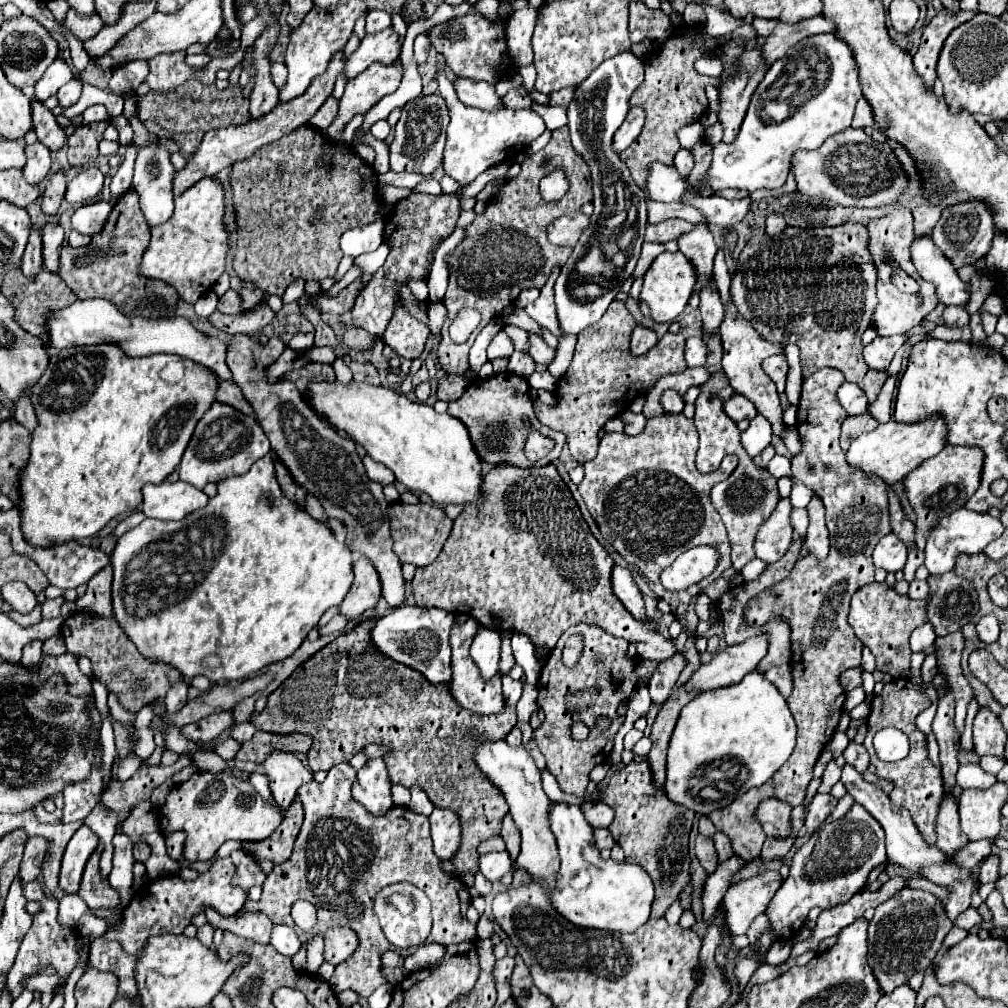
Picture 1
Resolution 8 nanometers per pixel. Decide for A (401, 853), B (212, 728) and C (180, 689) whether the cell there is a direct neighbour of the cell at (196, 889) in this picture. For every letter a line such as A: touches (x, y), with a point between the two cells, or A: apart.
A: touches (241, 907)
B: apart
C: apart

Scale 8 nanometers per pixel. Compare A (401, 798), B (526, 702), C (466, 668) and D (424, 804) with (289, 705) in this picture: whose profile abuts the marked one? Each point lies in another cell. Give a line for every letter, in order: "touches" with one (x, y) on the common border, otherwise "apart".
A: touches (390, 790)
B: touches (516, 716)
C: touches (470, 710)
D: touches (426, 795)

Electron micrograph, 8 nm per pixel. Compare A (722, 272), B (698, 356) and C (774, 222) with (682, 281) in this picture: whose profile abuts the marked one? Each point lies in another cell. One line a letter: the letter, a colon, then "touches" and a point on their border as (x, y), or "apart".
A: apart
B: apart
C: apart

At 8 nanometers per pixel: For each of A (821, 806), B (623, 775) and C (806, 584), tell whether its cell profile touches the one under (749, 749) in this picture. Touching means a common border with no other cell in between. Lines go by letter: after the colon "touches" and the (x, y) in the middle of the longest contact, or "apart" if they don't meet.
A: apart
B: touches (675, 802)
C: touches (777, 769)

